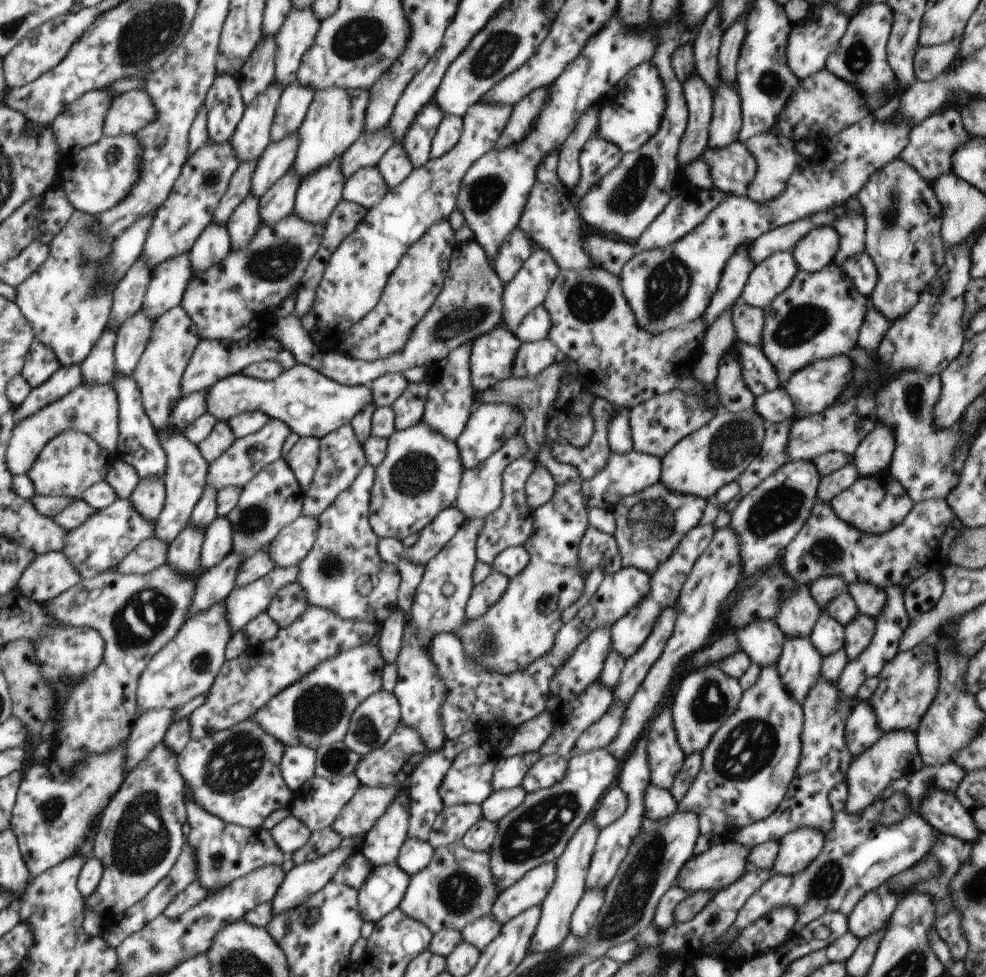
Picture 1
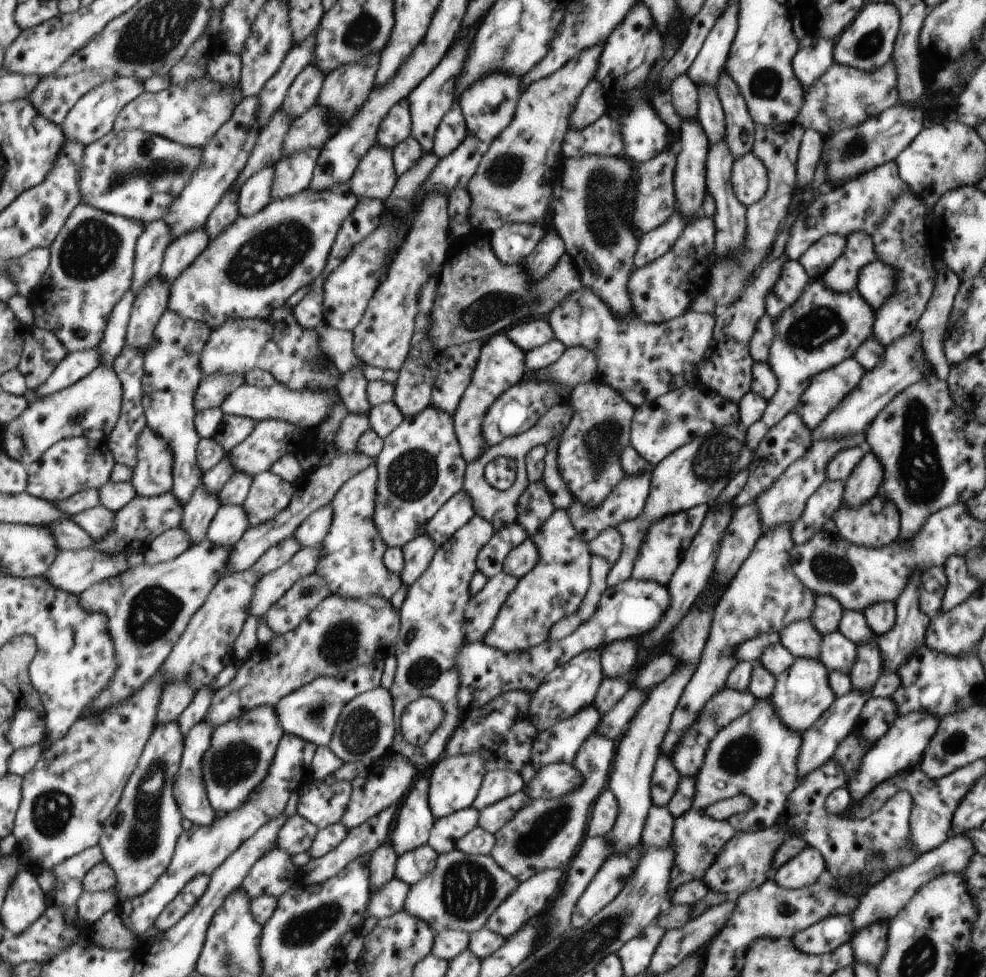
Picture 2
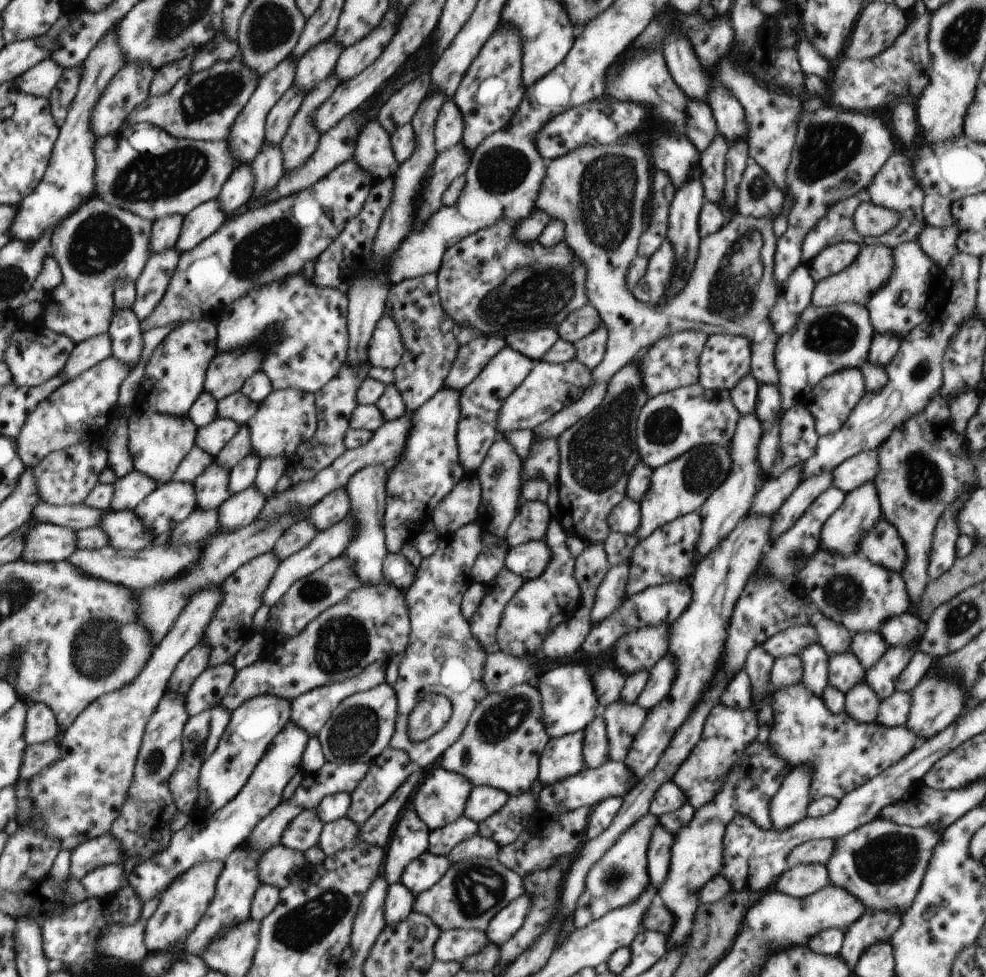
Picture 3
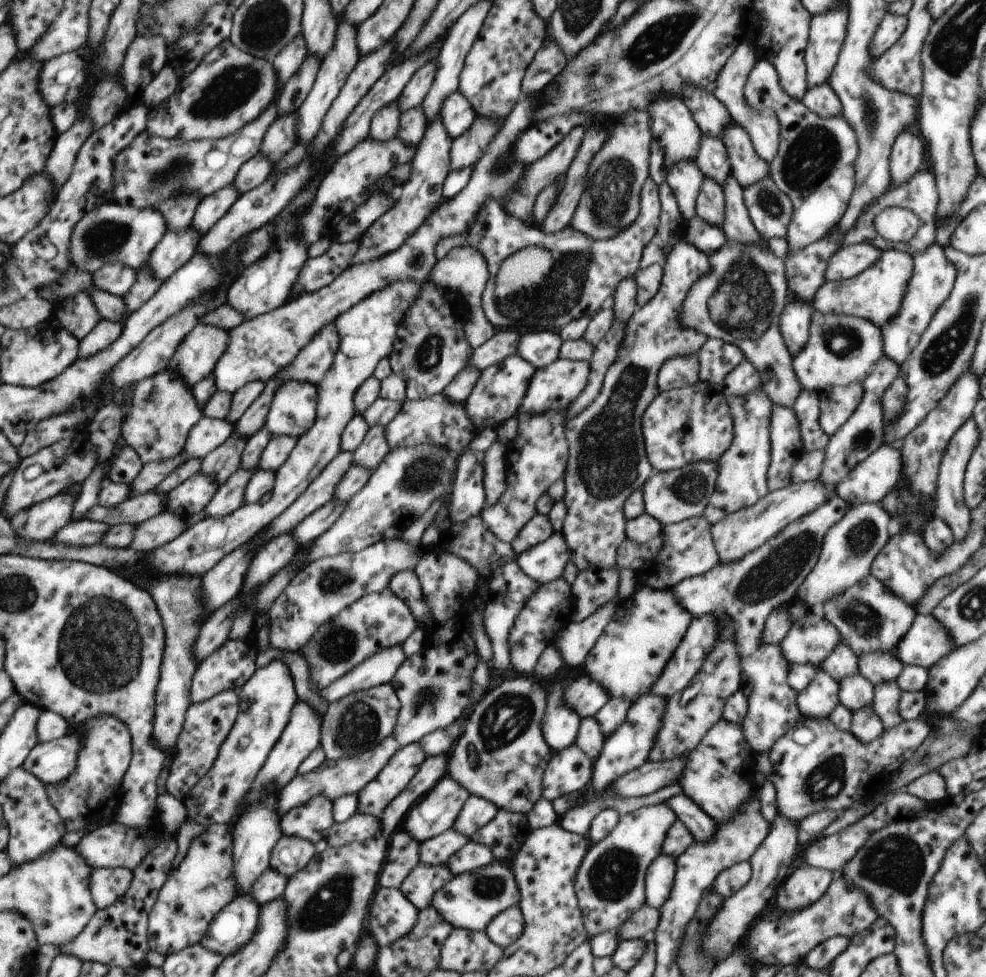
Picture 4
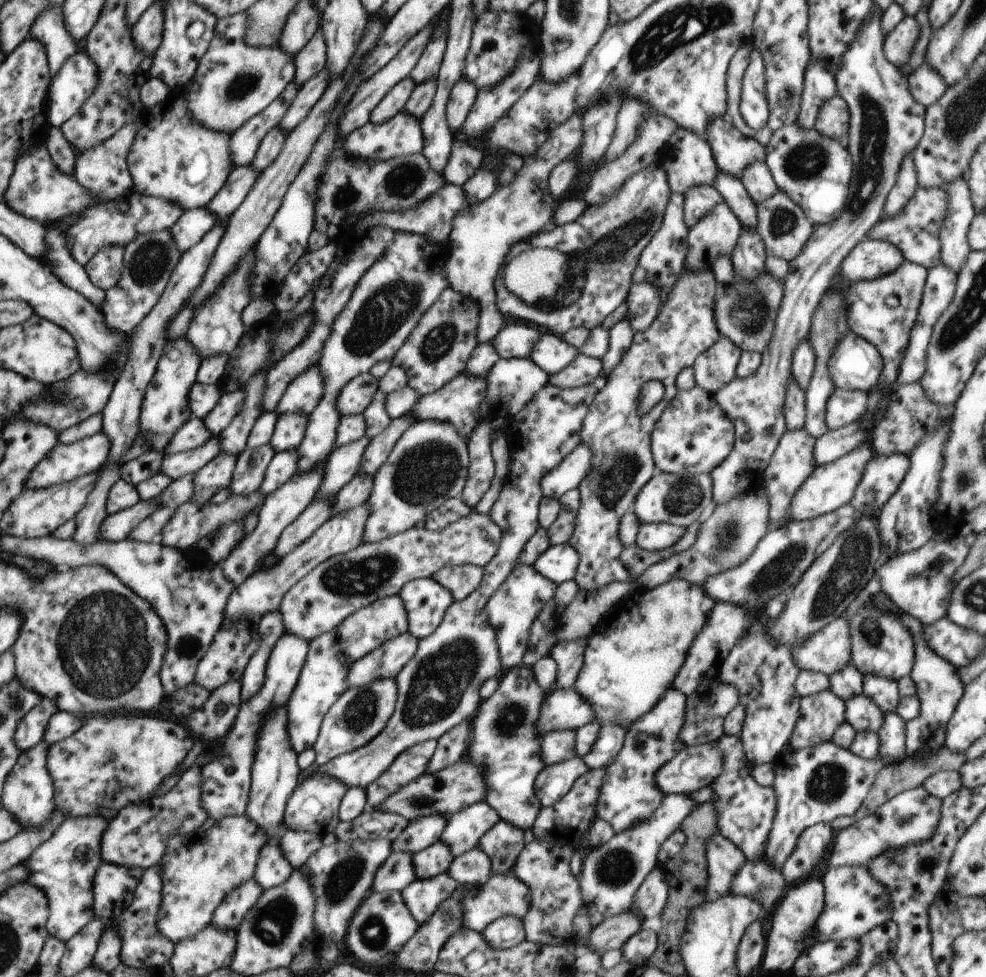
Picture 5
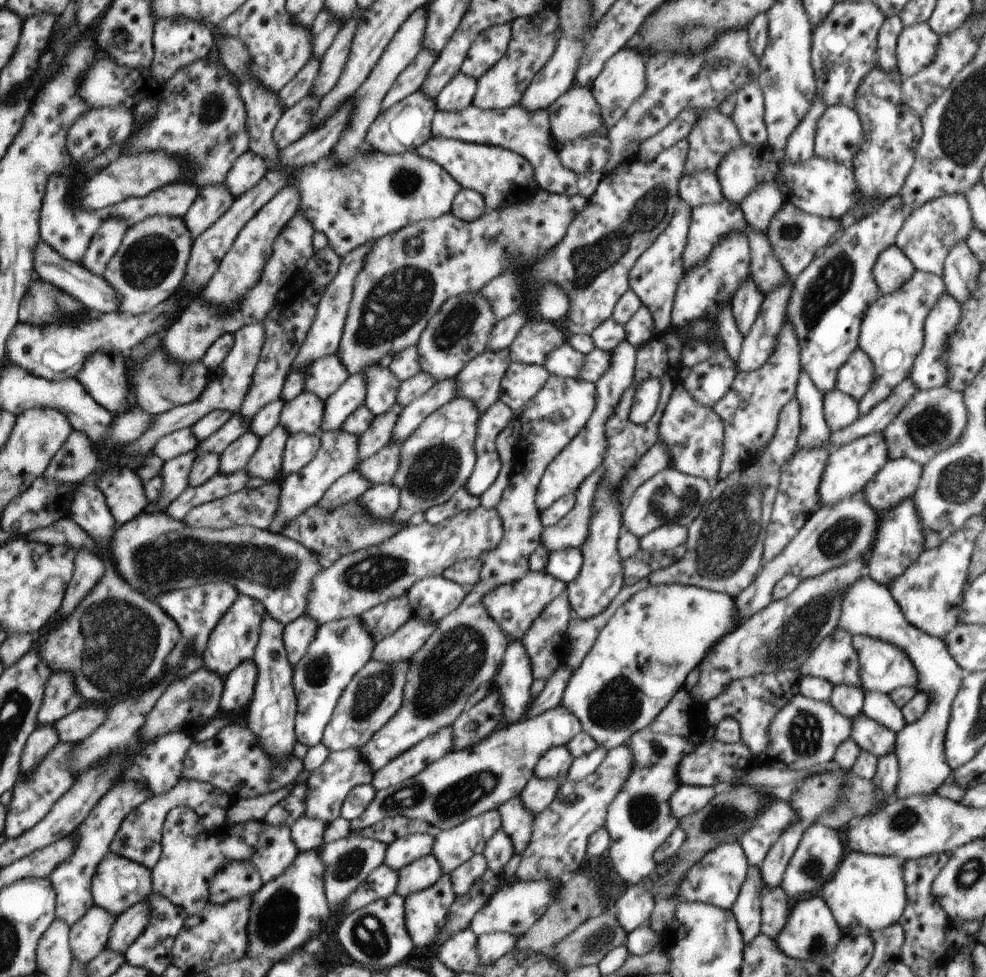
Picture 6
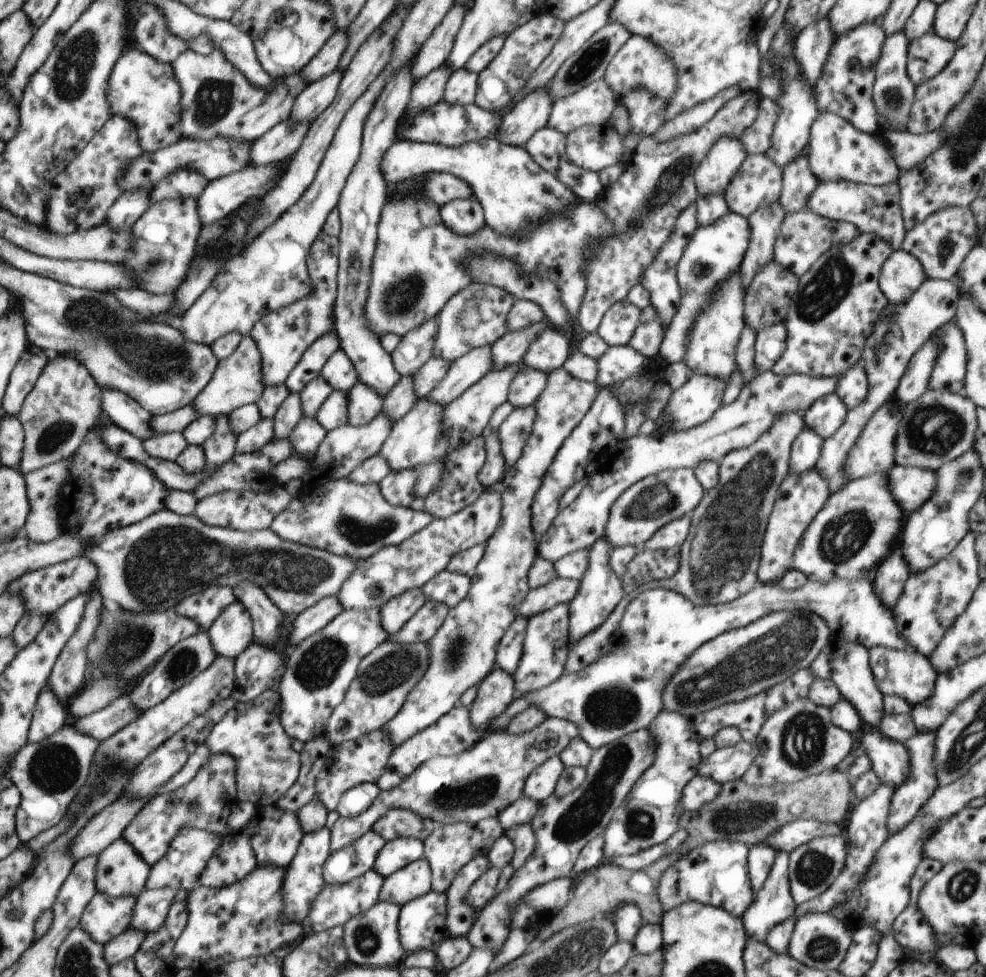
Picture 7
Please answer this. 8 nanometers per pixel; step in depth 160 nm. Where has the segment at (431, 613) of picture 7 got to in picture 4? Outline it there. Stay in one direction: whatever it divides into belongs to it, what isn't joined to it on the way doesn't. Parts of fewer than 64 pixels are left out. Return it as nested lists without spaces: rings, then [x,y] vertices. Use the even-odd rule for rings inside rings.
[[[392,646],[386,648],[378,654],[370,656],[364,663],[344,674],[342,678],[330,684],[327,688],[320,691],[320,696],[328,704],[352,695],[354,692],[361,692],[391,683],[396,670],[400,664],[406,660],[403,646]]]

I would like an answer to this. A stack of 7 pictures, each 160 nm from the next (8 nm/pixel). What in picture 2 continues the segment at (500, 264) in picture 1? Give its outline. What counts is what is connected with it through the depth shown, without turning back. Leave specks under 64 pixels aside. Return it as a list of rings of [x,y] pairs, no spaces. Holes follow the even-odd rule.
[[[506,224],[488,236],[492,250],[501,264],[521,264],[536,249],[544,237],[540,224]]]

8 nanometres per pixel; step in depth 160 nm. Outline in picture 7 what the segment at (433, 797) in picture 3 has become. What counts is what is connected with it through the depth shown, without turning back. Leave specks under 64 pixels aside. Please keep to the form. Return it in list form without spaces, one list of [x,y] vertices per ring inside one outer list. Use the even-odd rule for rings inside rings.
[[[400,837],[387,842],[380,850],[373,870],[384,879],[416,860],[423,859],[424,844],[418,838]]]

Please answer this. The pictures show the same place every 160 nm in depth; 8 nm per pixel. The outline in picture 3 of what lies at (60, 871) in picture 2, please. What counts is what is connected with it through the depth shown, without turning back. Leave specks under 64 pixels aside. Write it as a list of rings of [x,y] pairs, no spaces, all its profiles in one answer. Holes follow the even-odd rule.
[[[109,832],[80,844],[71,852],[70,878],[81,882],[95,868],[108,864],[123,865],[124,854],[120,850],[120,842]]]

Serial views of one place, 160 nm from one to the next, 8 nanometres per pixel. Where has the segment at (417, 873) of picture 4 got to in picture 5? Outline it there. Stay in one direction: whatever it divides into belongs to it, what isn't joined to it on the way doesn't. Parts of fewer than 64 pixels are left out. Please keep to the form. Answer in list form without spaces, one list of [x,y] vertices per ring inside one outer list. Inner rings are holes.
[[[447,872],[429,879],[416,879],[401,892],[403,901],[418,926],[427,922],[440,904],[460,886]]]

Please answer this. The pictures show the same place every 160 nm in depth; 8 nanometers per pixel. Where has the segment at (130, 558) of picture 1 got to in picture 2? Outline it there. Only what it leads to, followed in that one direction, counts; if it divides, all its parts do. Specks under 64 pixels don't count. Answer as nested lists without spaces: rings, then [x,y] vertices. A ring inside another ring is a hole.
[[[175,527],[160,534],[152,540],[148,548],[144,549],[144,563],[156,565],[170,561],[190,548],[190,540],[187,540],[186,532],[180,527]]]

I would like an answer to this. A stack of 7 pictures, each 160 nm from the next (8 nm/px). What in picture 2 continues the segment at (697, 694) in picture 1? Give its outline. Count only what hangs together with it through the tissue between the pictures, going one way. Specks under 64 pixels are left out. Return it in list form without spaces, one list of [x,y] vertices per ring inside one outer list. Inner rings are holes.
[[[724,688],[720,694],[716,694],[714,698],[710,698],[710,702],[698,712],[698,718],[696,722],[684,732],[684,736],[680,738],[680,742],[676,744],[673,753],[673,762],[676,766],[676,770],[680,772],[680,777],[690,776],[690,778],[695,779],[704,764],[704,756],[706,755],[706,750],[708,750],[708,744],[712,742],[712,738],[720,732],[720,728],[725,728],[736,718],[740,718],[742,714],[746,714],[752,704],[754,704],[756,698],[750,694],[750,692],[736,691],[728,688]]]

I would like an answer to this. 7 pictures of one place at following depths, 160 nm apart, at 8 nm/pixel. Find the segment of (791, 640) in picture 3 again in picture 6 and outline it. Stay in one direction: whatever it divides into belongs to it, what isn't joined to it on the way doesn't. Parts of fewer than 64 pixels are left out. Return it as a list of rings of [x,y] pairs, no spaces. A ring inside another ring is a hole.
[[[836,628],[812,651],[801,666],[801,674],[864,690],[858,657],[853,636]]]

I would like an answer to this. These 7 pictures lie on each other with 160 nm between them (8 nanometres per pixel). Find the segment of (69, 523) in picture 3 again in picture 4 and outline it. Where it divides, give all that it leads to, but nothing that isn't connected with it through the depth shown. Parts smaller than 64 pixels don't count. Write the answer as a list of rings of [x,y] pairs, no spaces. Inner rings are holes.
[[[150,492],[136,498],[130,497],[117,507],[102,507],[99,504],[92,506],[84,514],[84,520],[104,522],[109,527],[122,524],[136,525],[164,513],[166,506],[166,494]]]

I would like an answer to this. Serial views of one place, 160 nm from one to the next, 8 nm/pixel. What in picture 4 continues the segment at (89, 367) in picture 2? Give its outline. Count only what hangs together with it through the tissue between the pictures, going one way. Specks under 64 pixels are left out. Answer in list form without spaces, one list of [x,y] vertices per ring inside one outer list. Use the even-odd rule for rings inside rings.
[[[100,320],[99,325],[85,339],[80,340],[78,344],[78,359],[90,358],[98,352],[102,352],[104,348],[111,347],[113,343],[123,333],[124,324],[127,320],[118,320],[118,322],[110,322],[110,320]]]

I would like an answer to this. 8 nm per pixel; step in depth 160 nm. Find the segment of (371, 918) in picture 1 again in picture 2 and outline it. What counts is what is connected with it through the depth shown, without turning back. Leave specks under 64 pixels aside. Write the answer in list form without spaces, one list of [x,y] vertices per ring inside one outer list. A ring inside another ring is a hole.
[[[394,876],[392,880],[384,882],[370,894],[366,913],[368,917],[382,919],[404,910],[405,901],[410,891],[410,886]]]

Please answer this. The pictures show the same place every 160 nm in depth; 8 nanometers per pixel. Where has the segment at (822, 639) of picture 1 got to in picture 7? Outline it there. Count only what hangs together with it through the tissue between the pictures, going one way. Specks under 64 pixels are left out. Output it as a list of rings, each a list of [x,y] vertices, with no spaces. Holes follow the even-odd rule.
[[[878,729],[864,733],[857,746],[865,749],[871,768],[880,778],[881,784],[896,789],[910,776],[910,756],[906,748],[900,742],[881,734]]]

